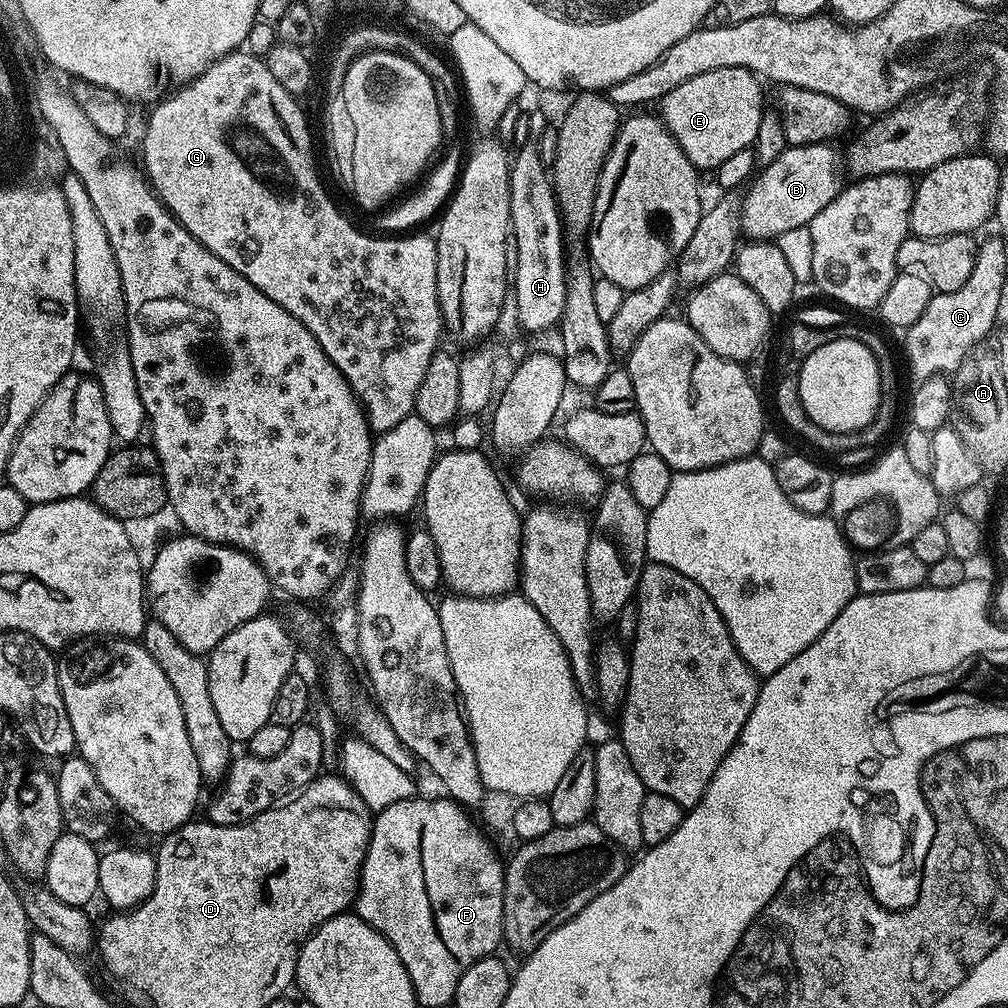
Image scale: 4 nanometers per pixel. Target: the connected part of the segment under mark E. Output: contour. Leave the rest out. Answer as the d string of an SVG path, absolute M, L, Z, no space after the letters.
M745 68L706 70L706 74L697 74L690 82L682 82L682 86L670 90L670 94L659 101L659 115L697 170L718 169L726 158L738 154L738 150L752 147L760 119L766 114L759 83L761 81Z

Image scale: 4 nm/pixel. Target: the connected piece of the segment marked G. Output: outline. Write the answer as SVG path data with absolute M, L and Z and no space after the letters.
M247 50L229 52L220 60L213 61L199 76L177 87L175 91L165 95L161 100L164 101L149 114L148 125L144 128L142 168L152 191L159 196L165 208L210 254L226 262L226 266L238 270L238 274L242 274L246 282L262 290L266 298L278 302L282 310L298 318L298 322L302 322L302 326L310 330L310 334L316 339L318 346L326 354L326 358L330 358L330 362L342 373L344 380L352 388L352 393L359 401L368 419L369 429L373 433L388 432L391 428L398 426L407 416L413 415L418 386L422 386L426 370L438 351L436 343L440 340L440 331L443 333L446 328L438 302L438 286L436 285L438 258L436 257L435 239L431 235L400 234L395 237L397 240L379 240L376 236L367 236L366 233L359 232L336 209L336 204L328 197L328 192L324 189L319 174L316 173L316 164L312 161L312 136L308 133L308 120L304 117L303 110L300 109L301 101L291 96L282 86L282 82L278 82L278 78L270 74L267 63L261 57L251 56Z

